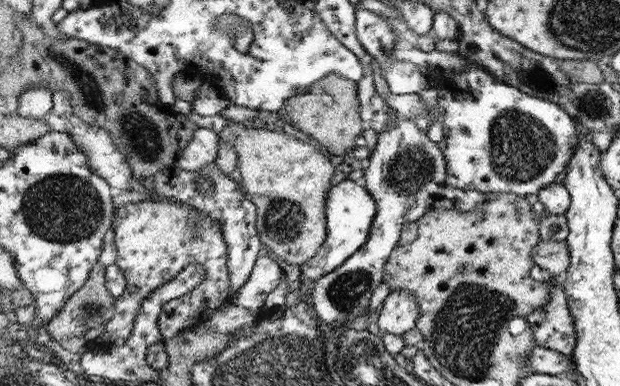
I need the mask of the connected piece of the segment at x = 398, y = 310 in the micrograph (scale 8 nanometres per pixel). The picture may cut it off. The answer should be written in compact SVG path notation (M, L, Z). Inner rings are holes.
M408 289L391 291L383 302L379 313L380 332L388 331L393 335L403 335L413 327L420 314L417 298Z

